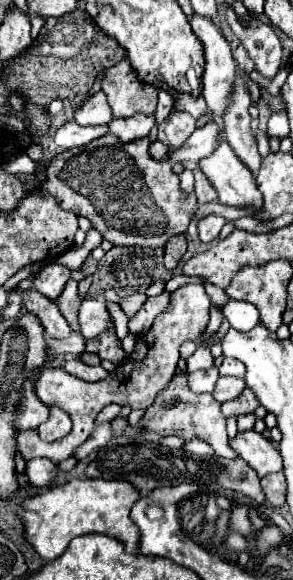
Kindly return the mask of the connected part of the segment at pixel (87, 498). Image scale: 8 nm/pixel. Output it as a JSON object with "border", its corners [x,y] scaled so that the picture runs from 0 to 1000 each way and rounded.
{"border":[[[242,826],[222,836],[167,840],[147,850],[92,860],[78,878],[58,878],[58,888],[85,902],[92,933],[154,967],[188,967],[229,940],[297,919],[358,919],[399,926],[427,936],[427,950],[474,950],[474,909],[440,895],[454,867],[481,860],[481,850],[427,829],[358,829],[358,826]]]}

